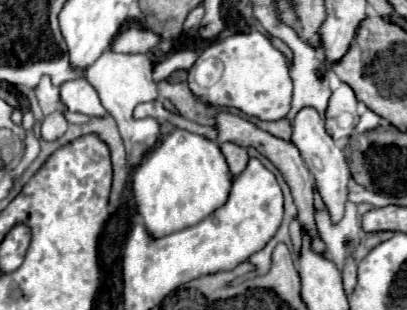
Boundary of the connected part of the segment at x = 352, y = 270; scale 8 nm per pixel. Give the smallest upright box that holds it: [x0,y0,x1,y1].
[342,256,356,294]

